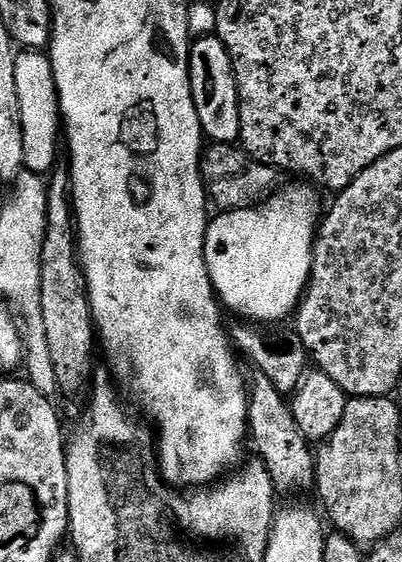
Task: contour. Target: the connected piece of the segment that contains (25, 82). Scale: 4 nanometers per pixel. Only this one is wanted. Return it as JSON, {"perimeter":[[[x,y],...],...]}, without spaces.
{"perimeter":[[[21,51],[16,62],[16,92],[19,97],[25,169],[40,175],[49,173],[56,165],[60,140],[61,106],[49,55],[43,51]]]}

